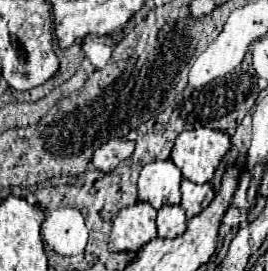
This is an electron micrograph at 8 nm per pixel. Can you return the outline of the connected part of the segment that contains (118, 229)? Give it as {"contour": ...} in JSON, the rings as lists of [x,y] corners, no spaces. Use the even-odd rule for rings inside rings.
{"contour":[[[138,201],[130,207],[124,207],[114,219],[108,249],[114,253],[138,251],[154,237],[156,237],[156,209],[150,203]]]}

